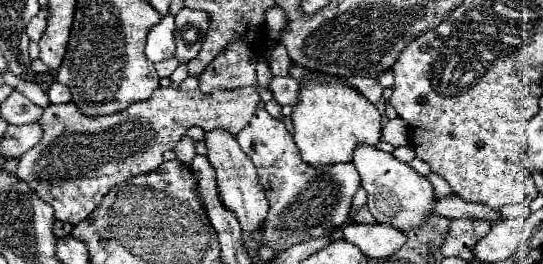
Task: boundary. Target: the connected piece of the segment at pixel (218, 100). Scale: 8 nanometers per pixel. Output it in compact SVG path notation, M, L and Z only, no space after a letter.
M158 87L150 101L130 105L130 109L110 117L82 117L70 103L50 105L38 119L42 127L42 139L28 153L20 157L18 179L28 183L30 189L46 203L54 207L58 221L80 223L102 201L102 197L114 187L134 175L152 173L162 165L162 155L172 151L190 127L202 127L204 131L224 129L236 135L246 127L260 103L256 87L214 91L206 97L200 89L184 91L172 87Z

